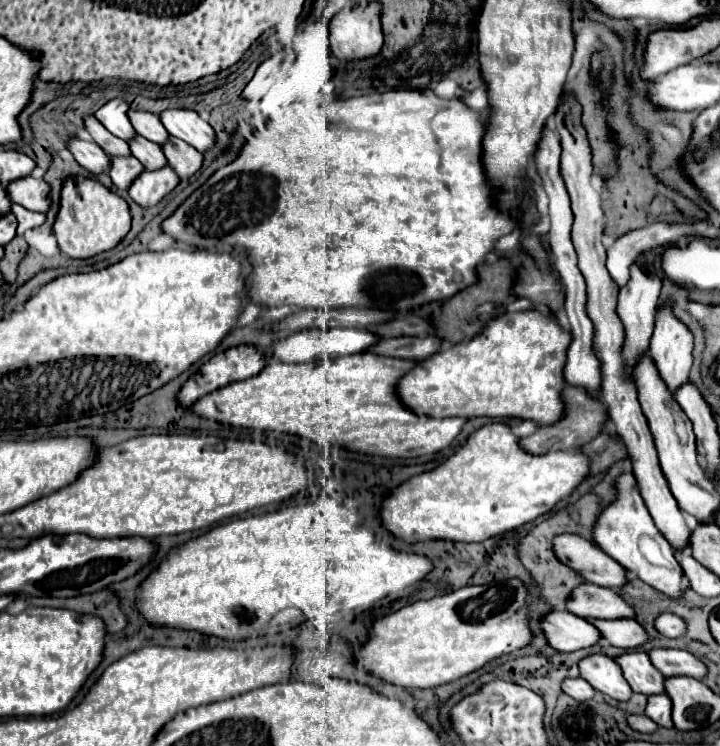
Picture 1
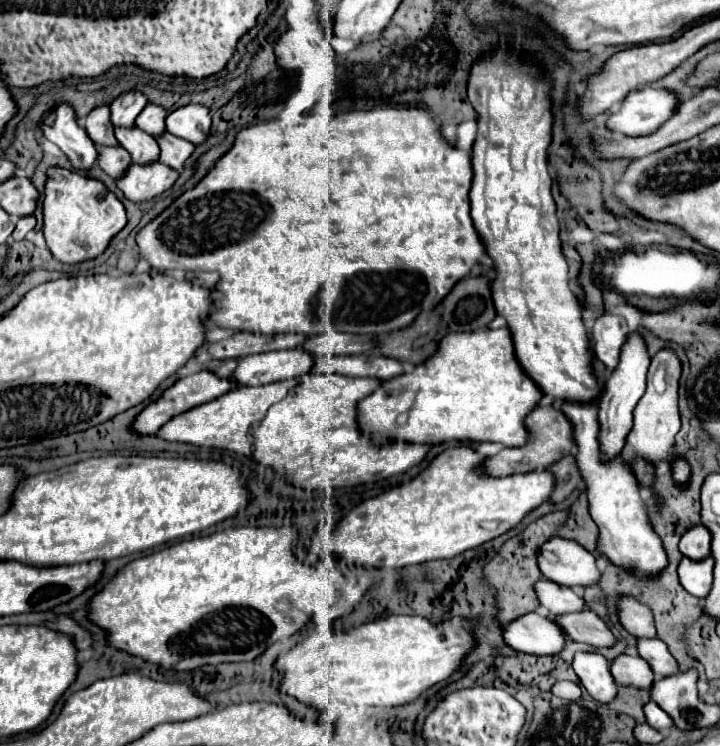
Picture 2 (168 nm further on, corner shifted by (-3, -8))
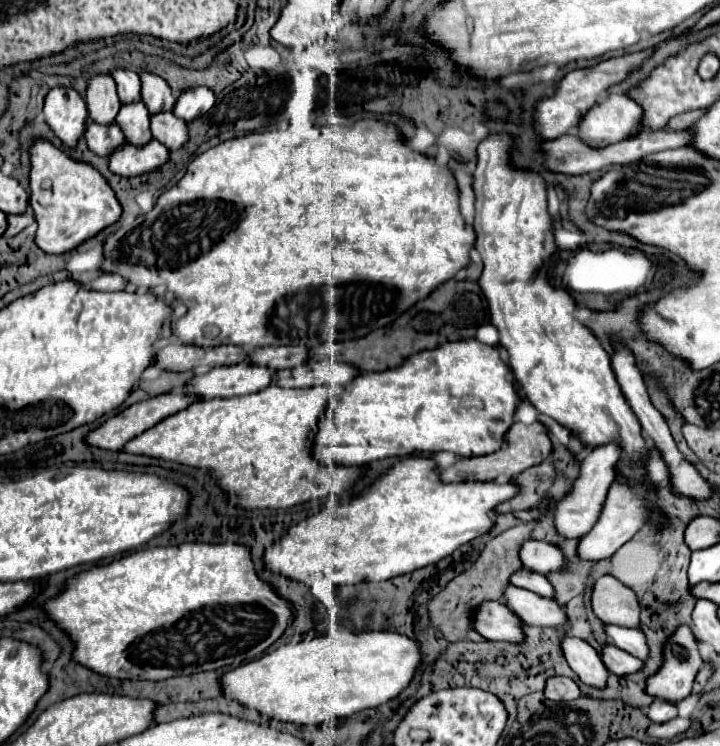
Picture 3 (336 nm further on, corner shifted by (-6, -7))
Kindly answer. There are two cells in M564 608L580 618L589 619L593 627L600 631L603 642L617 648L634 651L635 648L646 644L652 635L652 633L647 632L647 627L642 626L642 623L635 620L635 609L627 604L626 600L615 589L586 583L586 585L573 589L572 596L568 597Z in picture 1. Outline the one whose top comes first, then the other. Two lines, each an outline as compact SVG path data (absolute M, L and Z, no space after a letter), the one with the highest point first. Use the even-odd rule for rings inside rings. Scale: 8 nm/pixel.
M586 583L573 589L564 608L580 618L593 620L636 619L633 606L617 593L596 584Z
M589 619L589 622L600 631L603 642L627 651L634 651L635 648L646 644L652 635L647 632L647 627L635 619Z

